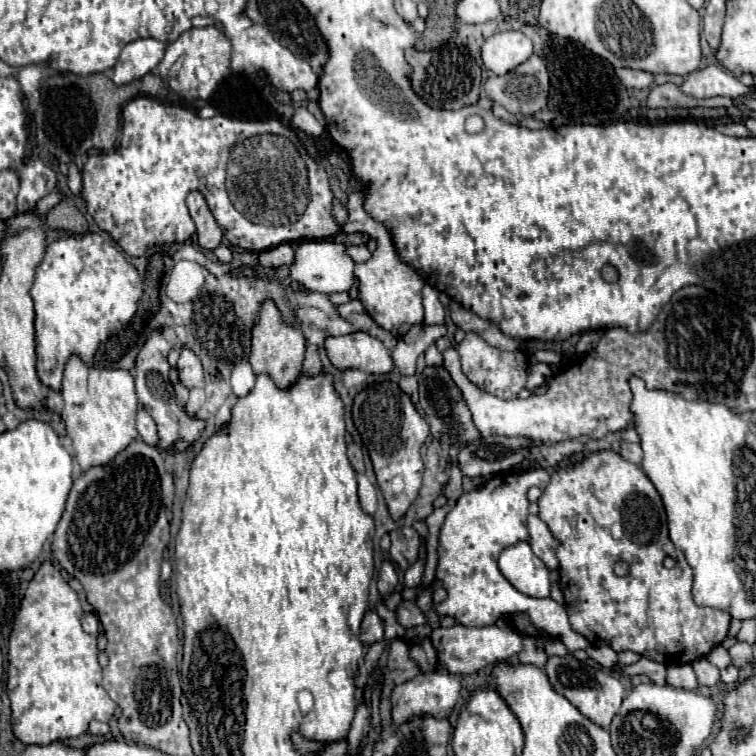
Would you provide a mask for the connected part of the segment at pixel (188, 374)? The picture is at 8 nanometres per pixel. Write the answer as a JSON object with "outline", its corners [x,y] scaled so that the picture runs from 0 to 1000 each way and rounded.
{"outline":[[[250,460],[239,463],[239,474],[234,479],[234,492],[237,492],[237,503],[245,513],[269,513],[266,476]]]}

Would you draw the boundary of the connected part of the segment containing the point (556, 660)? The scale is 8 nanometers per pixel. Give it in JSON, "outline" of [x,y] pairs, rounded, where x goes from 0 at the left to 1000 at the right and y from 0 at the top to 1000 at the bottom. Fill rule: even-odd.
{"outline":[[[729,868],[721,878],[721,889],[724,889],[724,897],[726,897],[734,915],[747,921],[782,955],[787,955],[790,960],[806,966],[806,958],[808,958],[811,947],[819,942],[821,929],[824,929],[824,918],[827,918],[824,905],[813,894],[798,889],[795,884],[787,886],[782,881],[774,881],[771,876],[758,873],[753,868],[747,868],[747,870]]]}

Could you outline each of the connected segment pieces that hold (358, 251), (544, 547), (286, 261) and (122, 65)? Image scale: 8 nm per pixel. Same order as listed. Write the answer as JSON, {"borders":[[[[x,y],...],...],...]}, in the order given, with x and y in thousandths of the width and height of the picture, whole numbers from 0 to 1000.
{"borders":[[[[459,325],[459,336],[470,344],[470,347],[485,347],[493,333],[485,325]]],[[[700,683],[697,698],[700,698],[700,720],[705,725],[705,733],[713,741],[718,741],[726,754],[739,751],[739,743],[737,743],[737,735],[734,735],[737,717],[731,714],[724,693],[713,683]]],[[[372,323],[366,328],[358,328],[353,333],[345,333],[341,343],[344,352],[382,352],[390,347],[390,325]]],[[[189,50],[171,56],[160,66],[160,74],[149,87],[149,98],[147,98],[149,111],[160,114],[197,98],[216,79],[216,71],[218,71],[218,58],[210,53]]]]}

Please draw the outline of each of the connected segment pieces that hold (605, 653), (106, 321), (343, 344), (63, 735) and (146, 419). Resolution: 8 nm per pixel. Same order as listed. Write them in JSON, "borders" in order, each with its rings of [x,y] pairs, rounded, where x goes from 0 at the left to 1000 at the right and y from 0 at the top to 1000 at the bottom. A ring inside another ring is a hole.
{"borders":[[[[779,854],[774,862],[776,862],[779,870],[784,870],[787,876],[792,876],[795,881],[811,884],[816,878],[816,865],[806,854]]],[[[134,310],[89,312],[62,325],[60,341],[46,357],[46,370],[40,390],[46,399],[46,460],[49,460],[49,497],[73,516],[81,516],[81,497],[86,479],[94,468],[102,468],[115,481],[123,481],[126,463],[147,442],[155,442],[181,413],[181,397],[189,386],[189,376],[181,357],[165,344],[163,332]]],[[[483,439],[435,444],[435,450],[430,450],[430,460],[435,476],[448,489],[472,487],[488,495],[512,495],[522,487],[512,458]]],[[[57,743],[52,757],[36,775],[36,783],[28,794],[28,810],[20,820],[15,844],[12,844],[12,886],[9,886],[9,918],[17,939],[17,971],[30,984],[67,984],[75,979],[102,976],[115,968],[118,955],[134,952],[144,955],[152,944],[155,931],[134,907],[134,881],[128,876],[128,844],[118,841],[107,831],[107,796],[102,786],[83,767],[78,754],[67,743]]],[[[189,540],[181,545],[181,569],[184,569],[187,579],[192,582],[192,587],[197,587],[197,590],[208,590],[210,587],[208,563],[205,563],[202,553]]]]}

